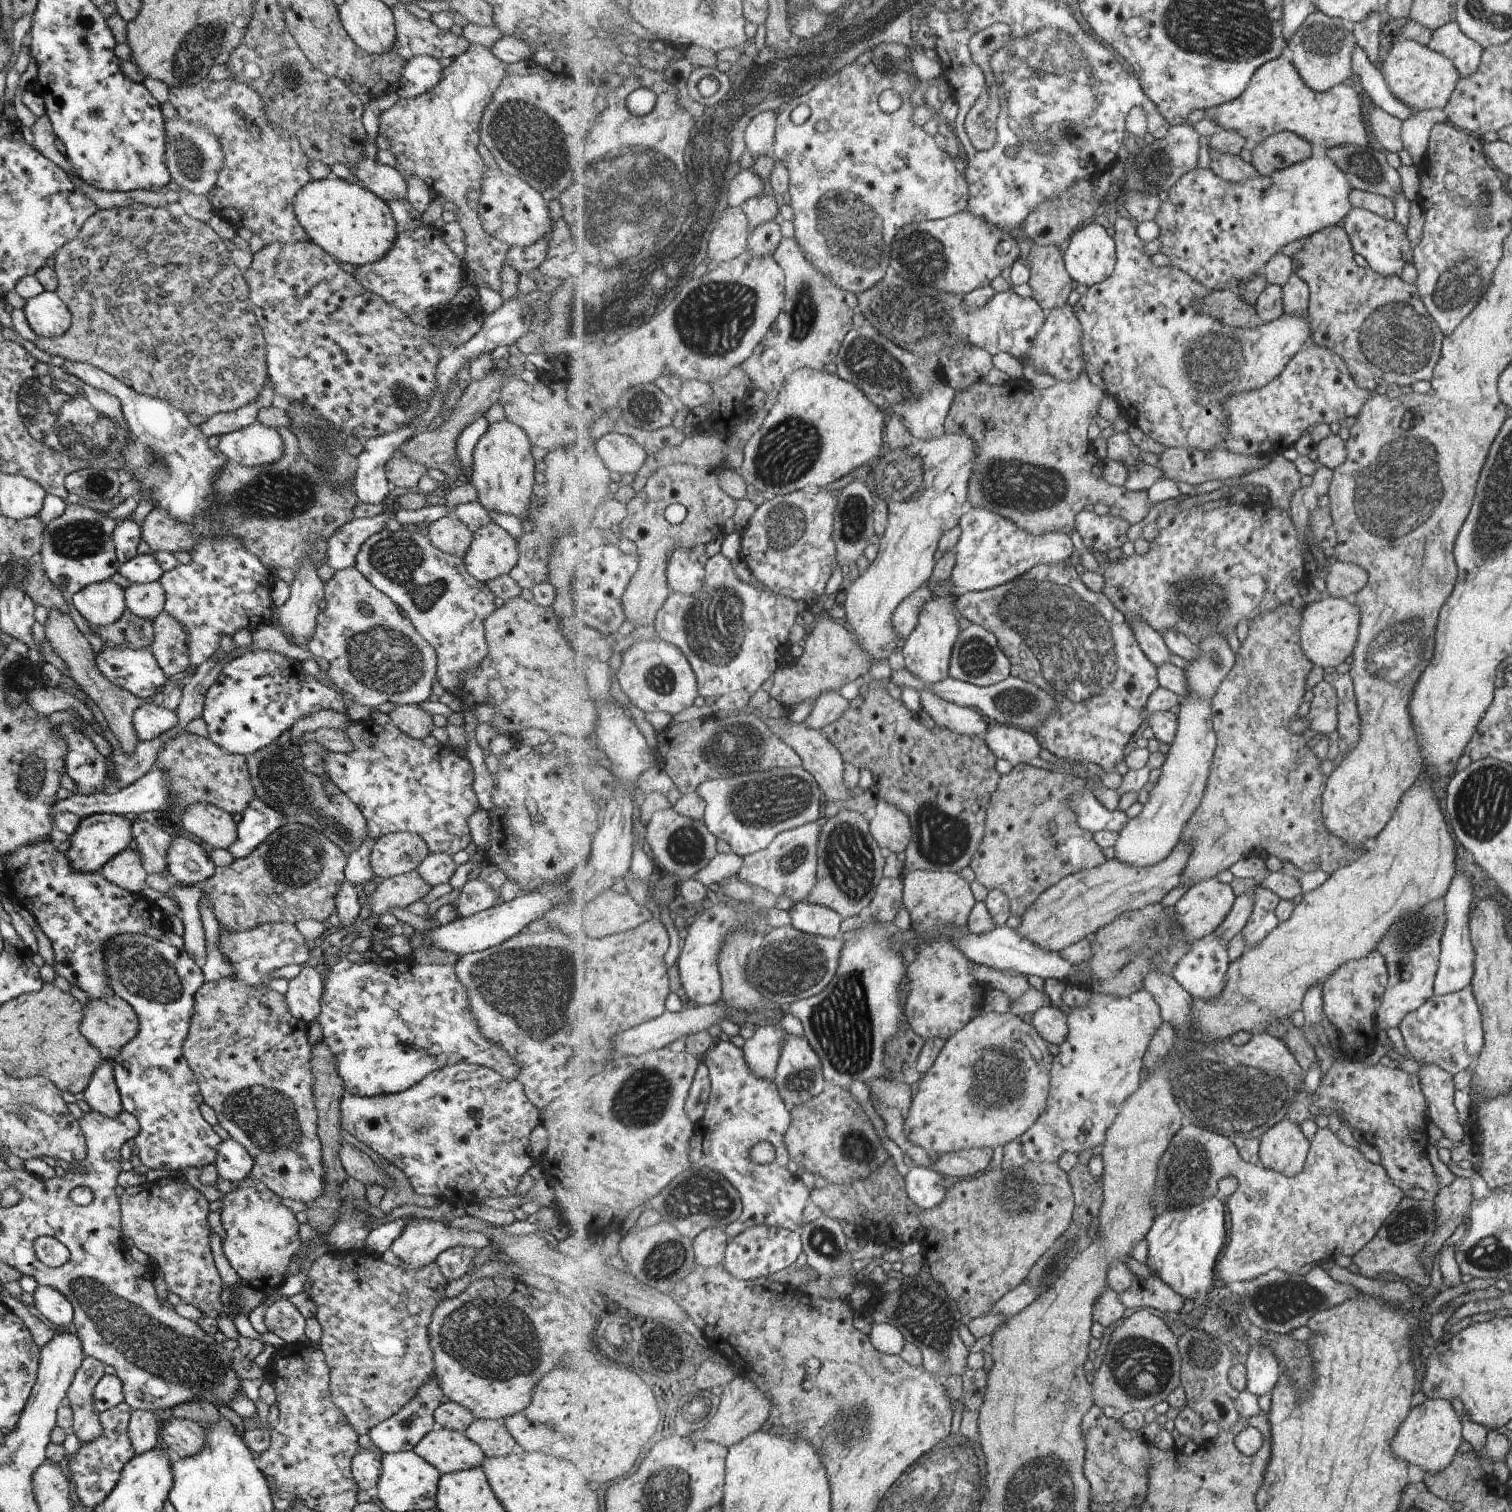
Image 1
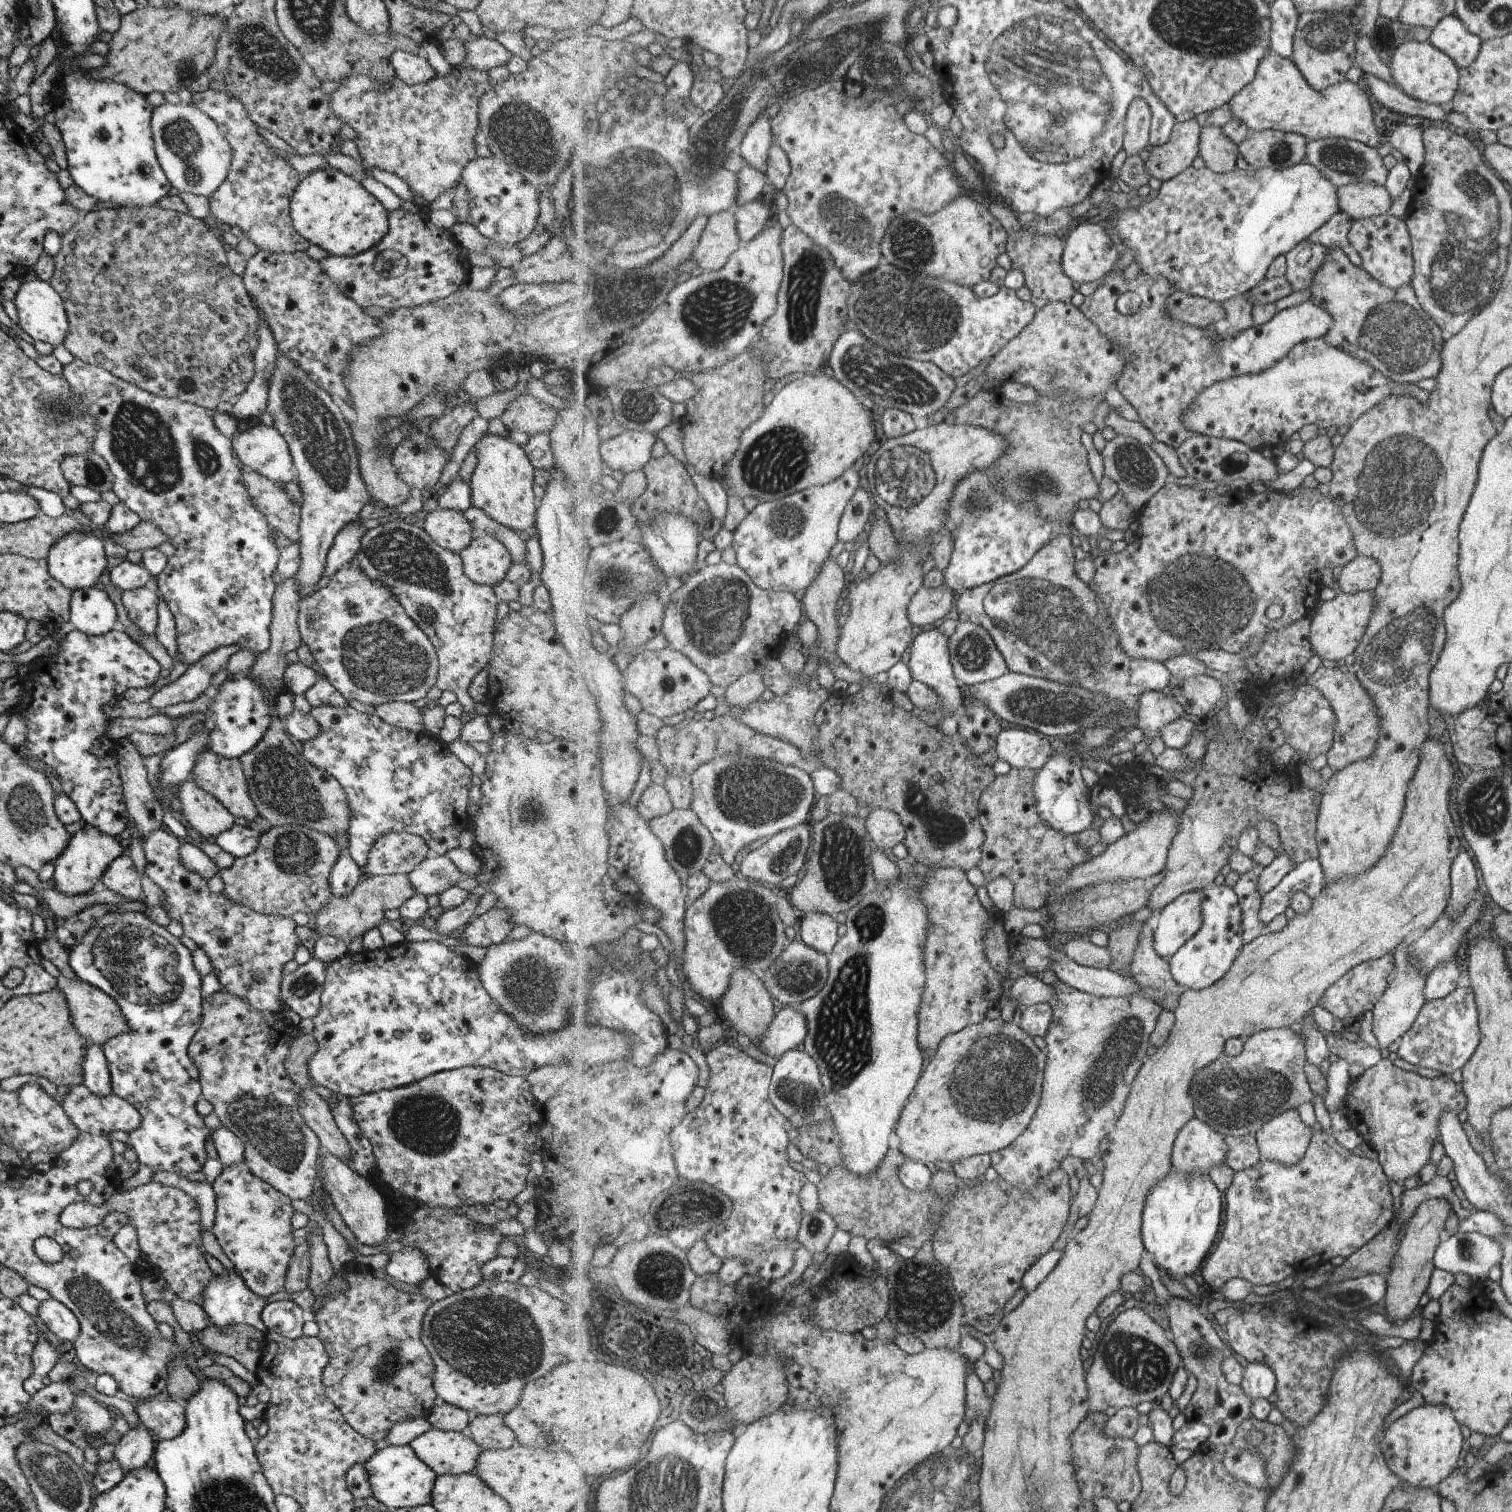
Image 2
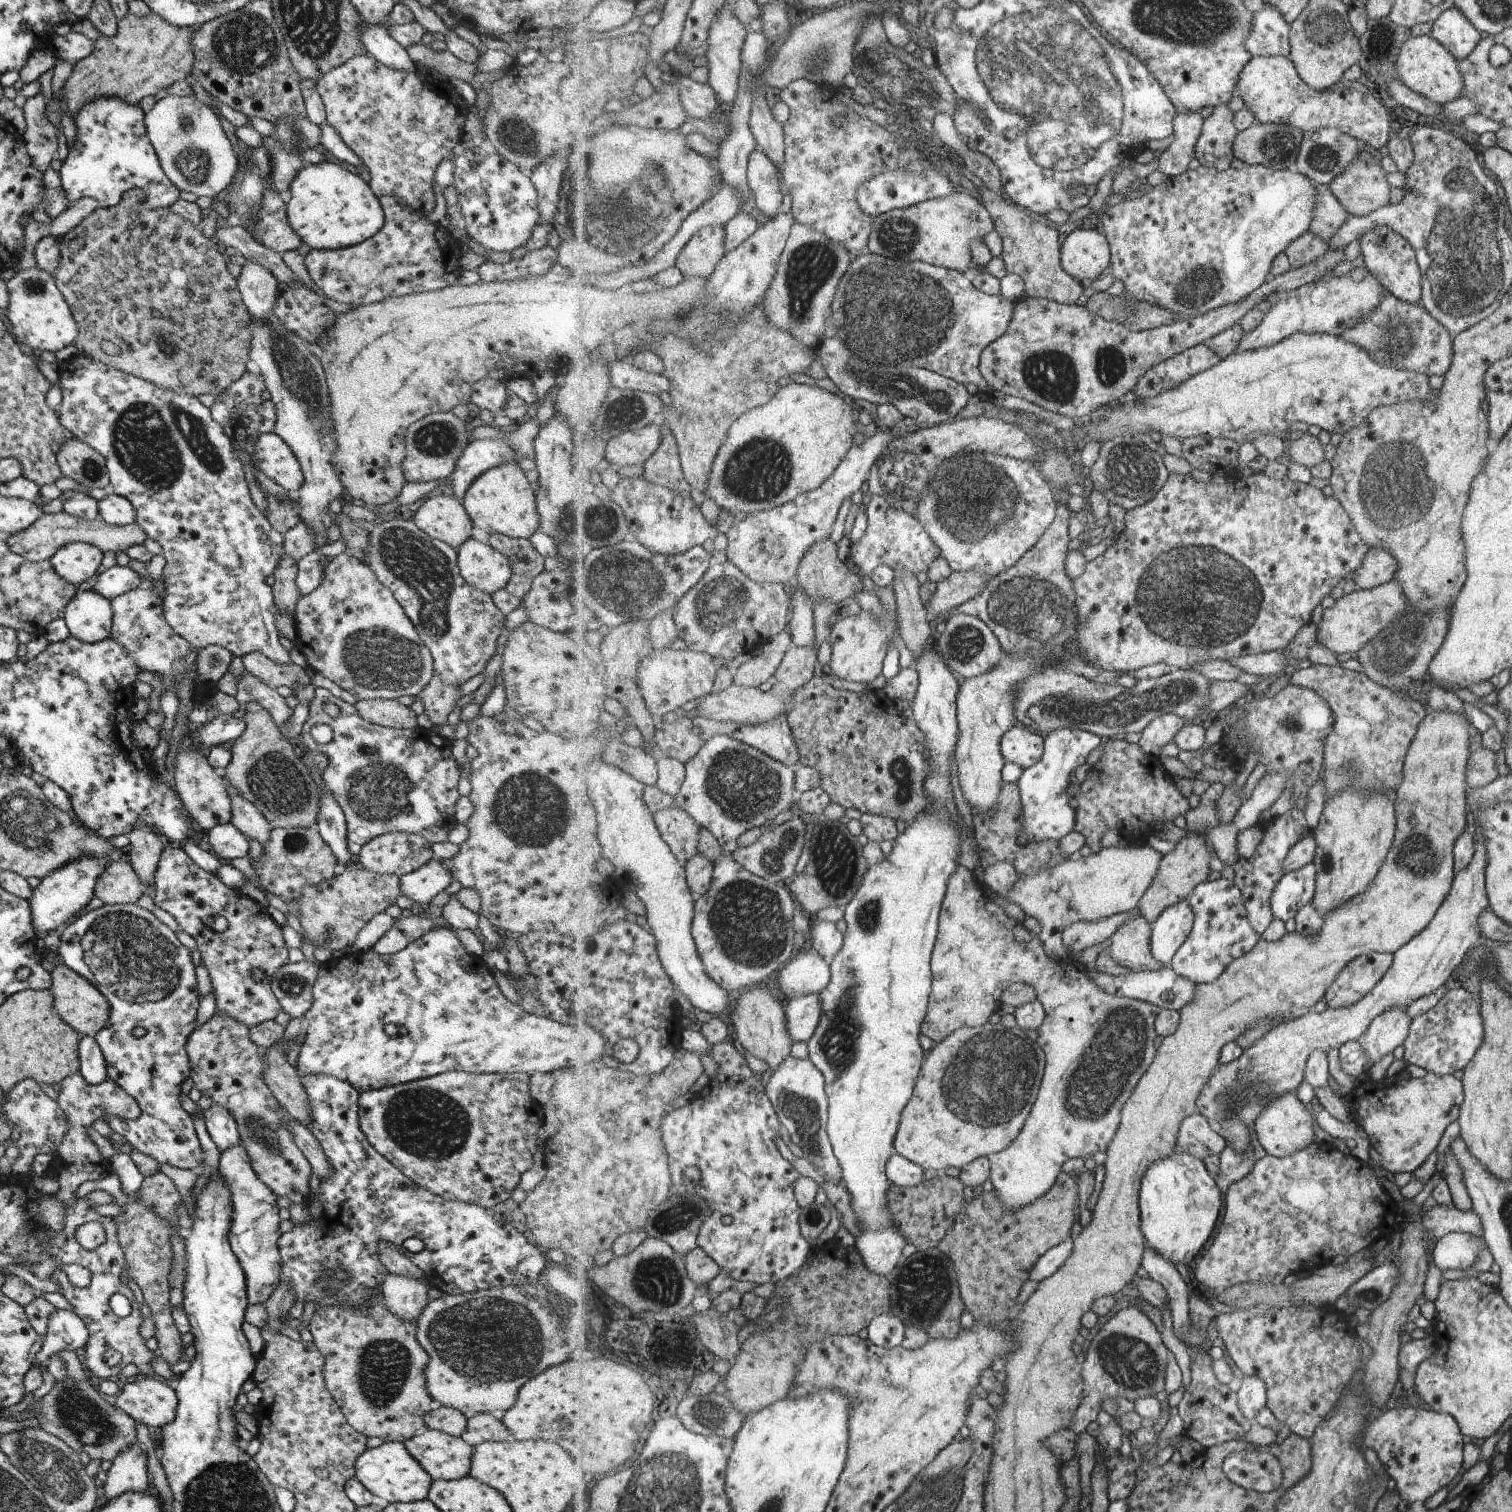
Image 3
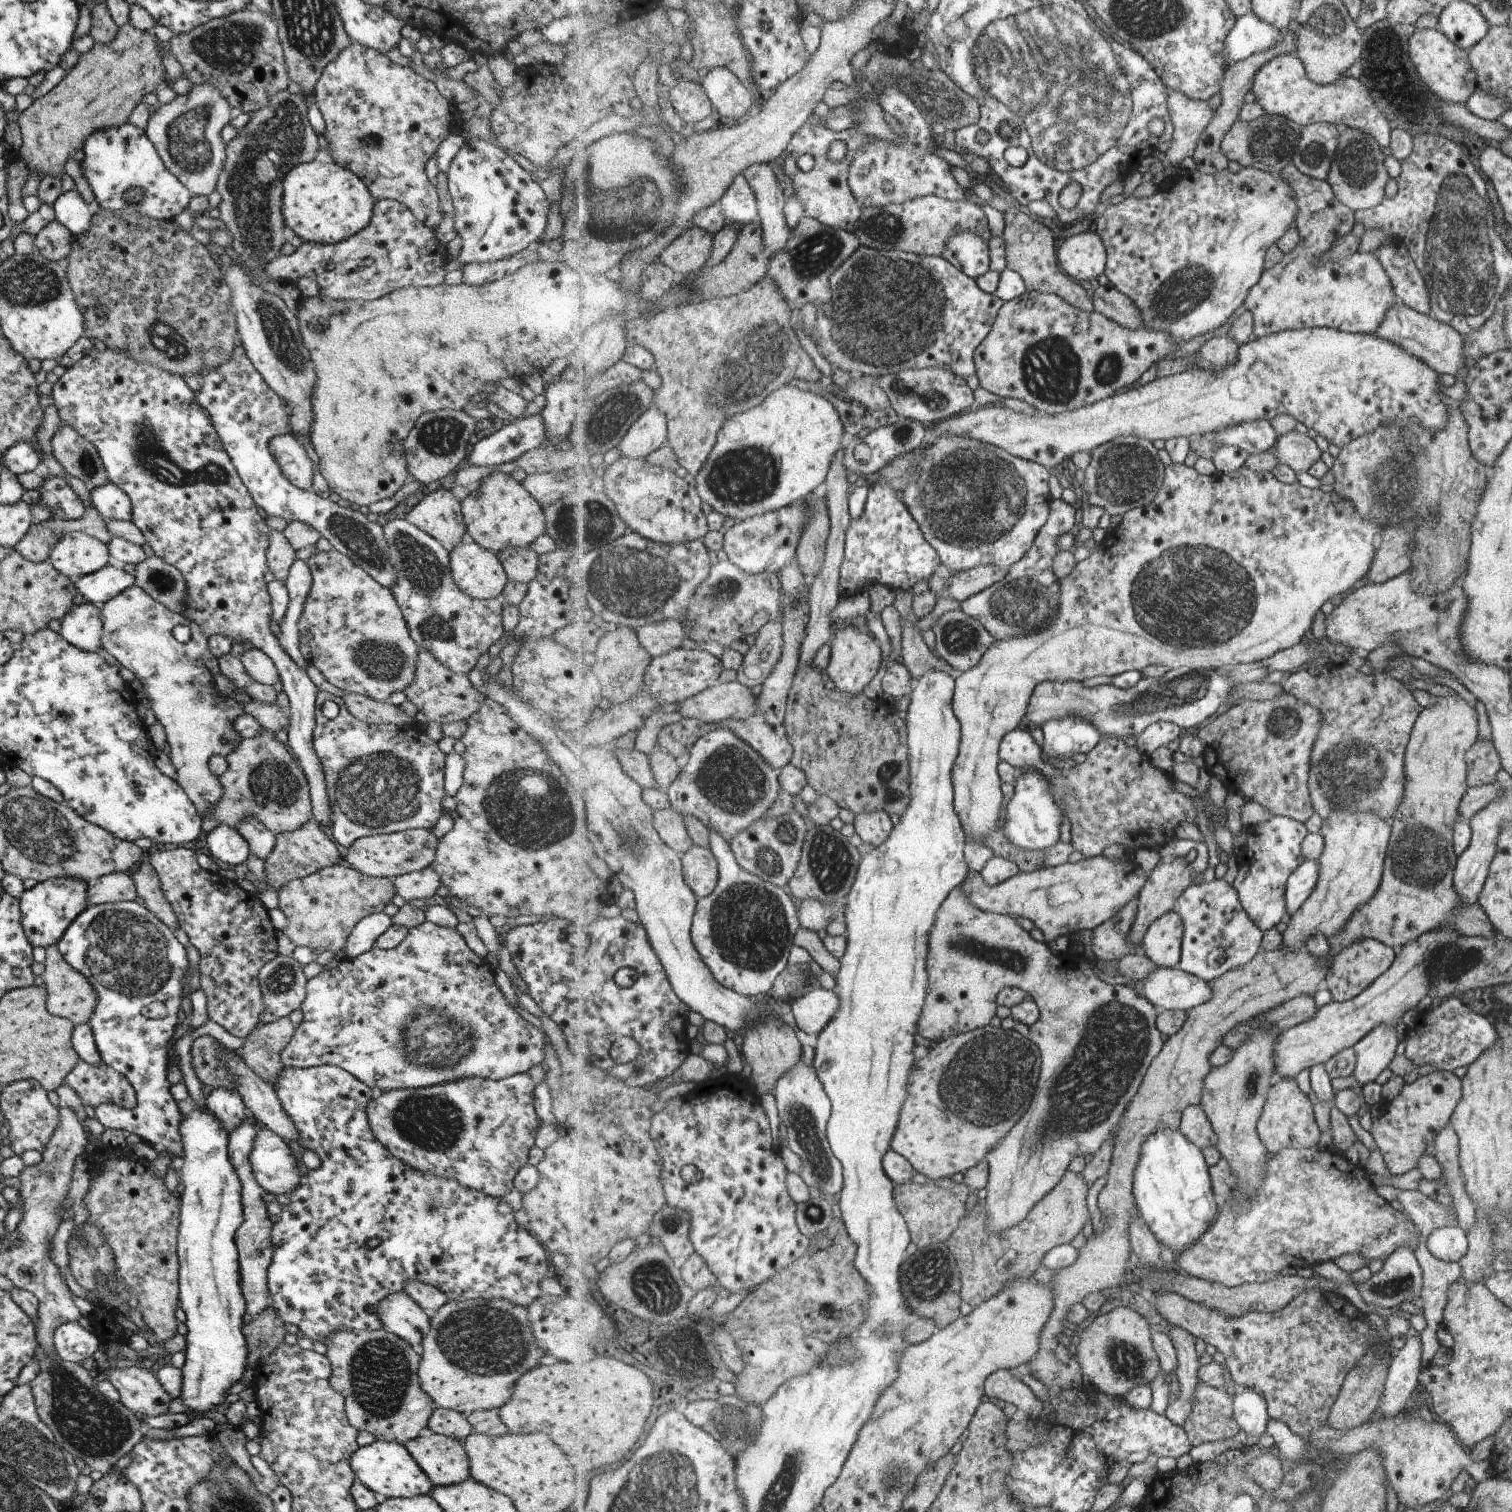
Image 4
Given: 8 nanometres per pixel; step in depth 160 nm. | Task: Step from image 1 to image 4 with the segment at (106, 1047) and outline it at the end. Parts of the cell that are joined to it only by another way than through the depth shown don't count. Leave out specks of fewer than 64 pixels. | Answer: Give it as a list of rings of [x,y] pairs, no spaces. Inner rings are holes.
[[[55,945],[45,948],[43,972],[38,981],[44,988],[45,1009],[51,1015],[67,1018],[74,1026],[86,1024],[95,1006],[95,992],[87,980],[63,961]]]

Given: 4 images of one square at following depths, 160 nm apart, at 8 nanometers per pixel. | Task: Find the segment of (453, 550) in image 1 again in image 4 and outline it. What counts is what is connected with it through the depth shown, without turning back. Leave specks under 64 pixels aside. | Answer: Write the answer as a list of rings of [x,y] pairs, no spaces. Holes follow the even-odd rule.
[[[449,487],[431,491],[405,514],[405,520],[441,542],[447,550],[466,539],[460,502],[453,497]]]

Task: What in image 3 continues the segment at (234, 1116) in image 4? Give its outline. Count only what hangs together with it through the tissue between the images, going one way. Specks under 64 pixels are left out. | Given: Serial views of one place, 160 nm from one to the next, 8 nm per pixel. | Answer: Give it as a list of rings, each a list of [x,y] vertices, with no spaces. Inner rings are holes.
[[[211,1104],[202,1111],[205,1130],[219,1152],[225,1151],[229,1146],[240,1143],[239,1130],[235,1120],[231,1118],[229,1110],[219,1104]]]

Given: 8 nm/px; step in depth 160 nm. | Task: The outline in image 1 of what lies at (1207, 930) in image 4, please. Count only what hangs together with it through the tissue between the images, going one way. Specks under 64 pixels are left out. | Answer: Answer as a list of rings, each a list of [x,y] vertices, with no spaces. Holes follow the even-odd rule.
[[[1211,932],[1204,938],[1197,939],[1191,946],[1191,950],[1183,956],[1183,961],[1178,963],[1173,970],[1173,977],[1194,998],[1203,1001],[1219,998],[1227,986],[1227,974],[1231,965],[1230,941],[1219,934]]]

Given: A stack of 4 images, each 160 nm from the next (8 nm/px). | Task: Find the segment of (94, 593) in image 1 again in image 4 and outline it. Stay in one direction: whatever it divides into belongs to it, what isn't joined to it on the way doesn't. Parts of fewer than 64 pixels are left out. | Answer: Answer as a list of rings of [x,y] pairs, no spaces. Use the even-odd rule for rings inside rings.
[[[89,603],[72,605],[60,624],[58,634],[67,644],[85,652],[101,650],[102,630],[98,606]]]

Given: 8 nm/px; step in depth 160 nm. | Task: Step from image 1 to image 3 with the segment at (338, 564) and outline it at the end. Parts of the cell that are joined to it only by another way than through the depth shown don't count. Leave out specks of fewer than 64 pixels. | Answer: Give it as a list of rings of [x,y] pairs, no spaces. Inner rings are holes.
[[[318,551],[309,552],[296,563],[295,586],[299,596],[310,594],[323,580],[323,562],[329,562],[333,557],[322,556]]]

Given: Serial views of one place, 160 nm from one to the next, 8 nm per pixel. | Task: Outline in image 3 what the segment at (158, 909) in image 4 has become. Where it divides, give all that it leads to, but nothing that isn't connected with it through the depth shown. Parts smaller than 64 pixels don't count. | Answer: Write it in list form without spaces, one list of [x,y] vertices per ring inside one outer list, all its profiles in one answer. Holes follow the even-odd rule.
[[[135,824],[126,839],[131,845],[129,865],[143,888],[151,886],[159,856],[165,845],[164,840],[147,824]]]

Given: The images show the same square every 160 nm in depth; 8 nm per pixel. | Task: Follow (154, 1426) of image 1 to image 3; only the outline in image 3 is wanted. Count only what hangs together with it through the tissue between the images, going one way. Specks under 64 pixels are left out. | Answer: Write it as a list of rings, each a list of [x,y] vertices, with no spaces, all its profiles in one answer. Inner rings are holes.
[[[137,1442],[121,1450],[113,1460],[111,1468],[107,1470],[107,1478],[99,1489],[100,1504],[107,1504],[113,1498],[127,1492],[143,1494],[152,1489],[147,1478],[146,1454]]]

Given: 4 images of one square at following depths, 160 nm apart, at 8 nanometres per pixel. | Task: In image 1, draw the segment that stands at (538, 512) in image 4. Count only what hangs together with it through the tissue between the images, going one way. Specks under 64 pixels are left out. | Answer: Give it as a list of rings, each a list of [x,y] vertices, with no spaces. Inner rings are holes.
[[[506,419],[487,426],[472,453],[471,482],[477,492],[476,501],[487,510],[521,518],[531,502],[534,484],[532,446],[525,432]]]

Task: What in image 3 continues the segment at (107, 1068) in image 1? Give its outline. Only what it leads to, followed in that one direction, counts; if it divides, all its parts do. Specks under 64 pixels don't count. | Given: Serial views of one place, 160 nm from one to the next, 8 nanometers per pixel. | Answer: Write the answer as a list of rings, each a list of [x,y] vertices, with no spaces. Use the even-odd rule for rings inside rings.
[[[82,1035],[76,1050],[78,1074],[87,1084],[97,1085],[108,1078],[105,1060],[93,1037]]]

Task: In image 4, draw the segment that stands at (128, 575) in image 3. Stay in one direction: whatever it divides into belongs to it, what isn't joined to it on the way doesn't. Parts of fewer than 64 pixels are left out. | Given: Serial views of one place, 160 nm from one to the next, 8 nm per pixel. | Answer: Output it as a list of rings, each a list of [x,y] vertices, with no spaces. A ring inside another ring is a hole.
[[[110,563],[92,574],[76,579],[74,588],[86,603],[99,607],[119,592],[134,586],[134,582],[131,574],[124,572],[118,565]]]

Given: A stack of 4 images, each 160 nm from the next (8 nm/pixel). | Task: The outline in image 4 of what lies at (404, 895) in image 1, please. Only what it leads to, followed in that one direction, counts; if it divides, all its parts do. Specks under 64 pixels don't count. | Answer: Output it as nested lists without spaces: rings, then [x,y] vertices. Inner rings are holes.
[[[341,862],[323,866],[313,874],[283,884],[277,890],[277,908],[287,922],[283,935],[295,947],[337,953],[345,947],[347,936],[355,924],[369,914],[381,913],[394,895],[393,884],[387,878],[364,876],[348,865],[342,866]]]

